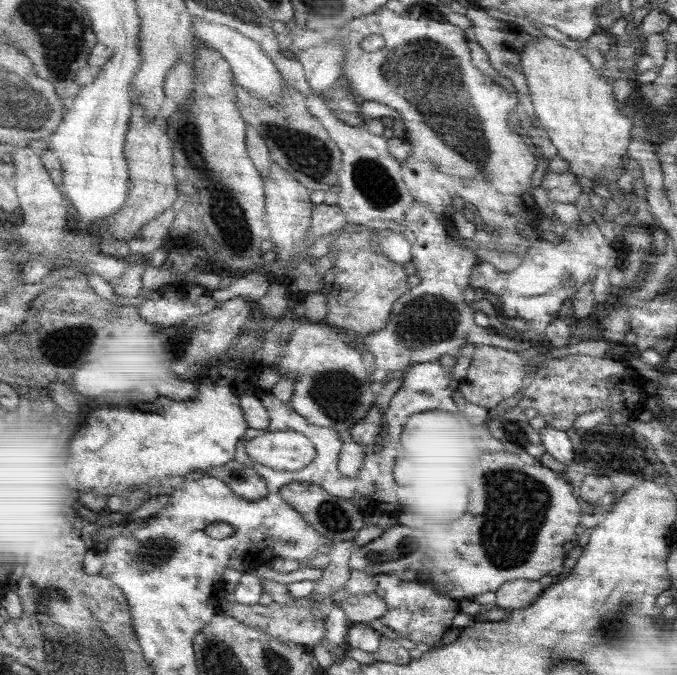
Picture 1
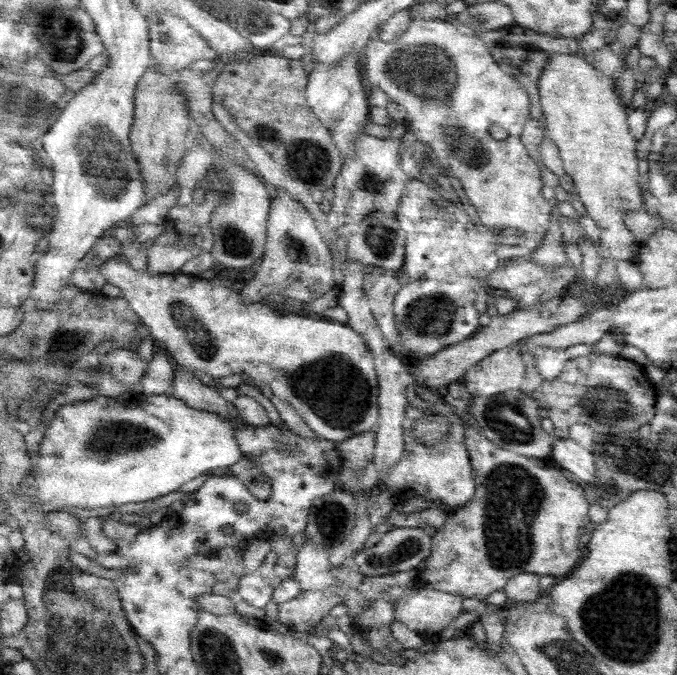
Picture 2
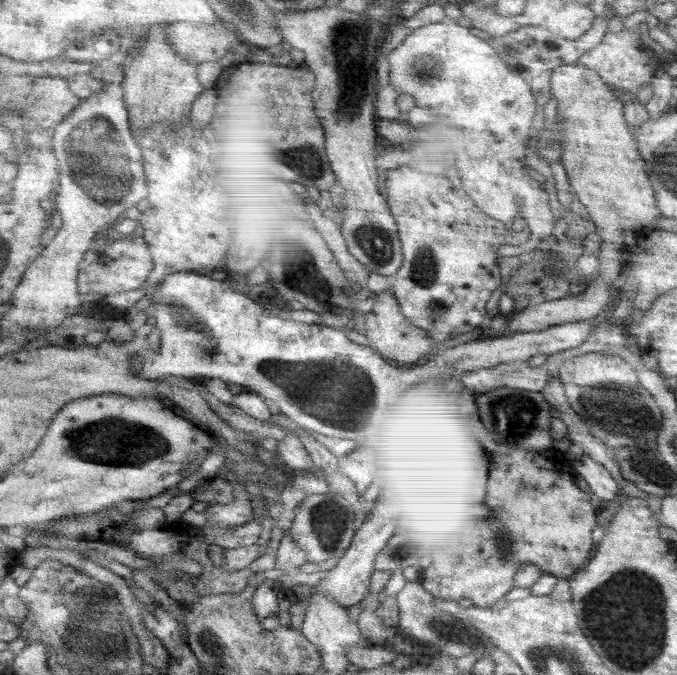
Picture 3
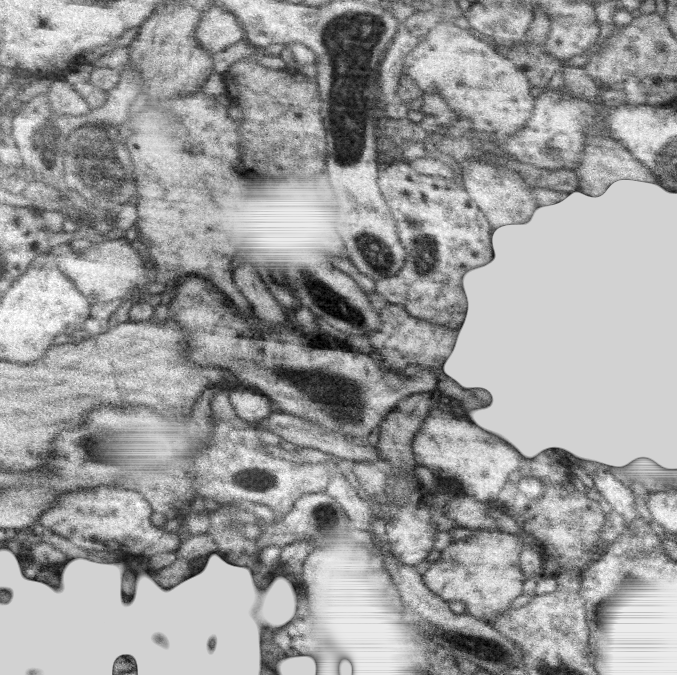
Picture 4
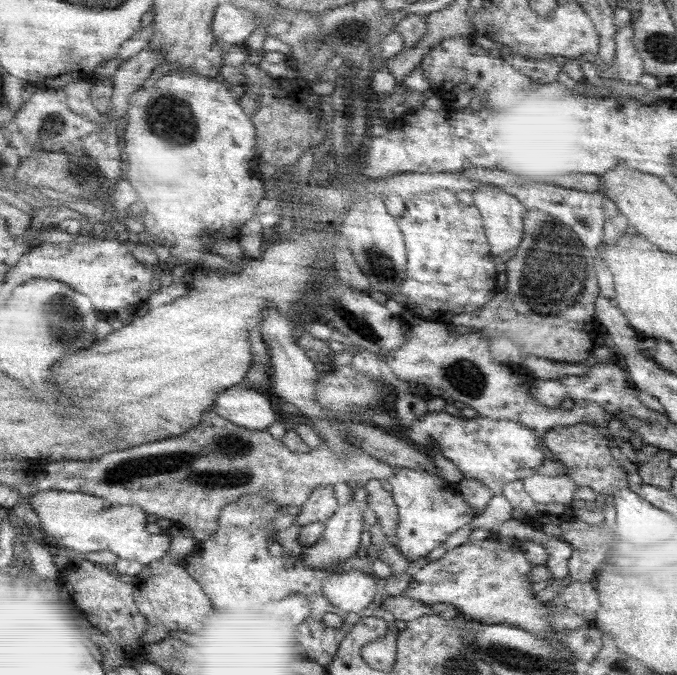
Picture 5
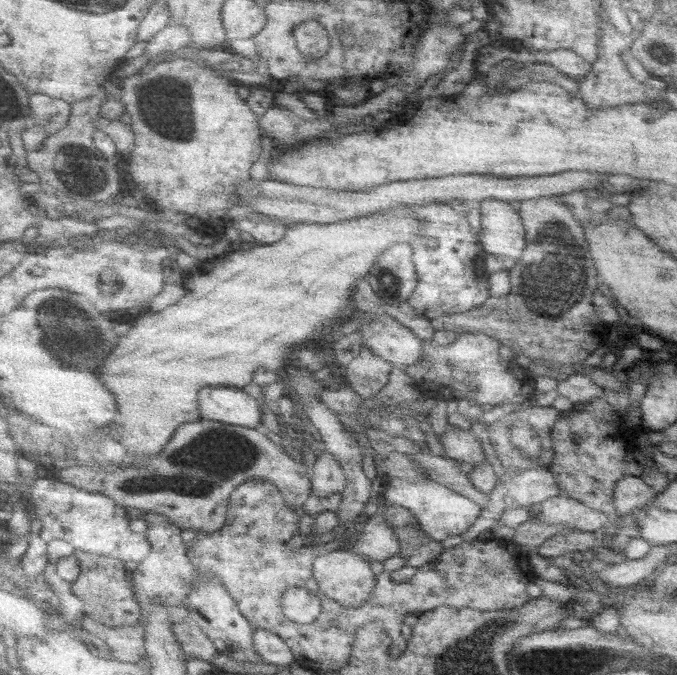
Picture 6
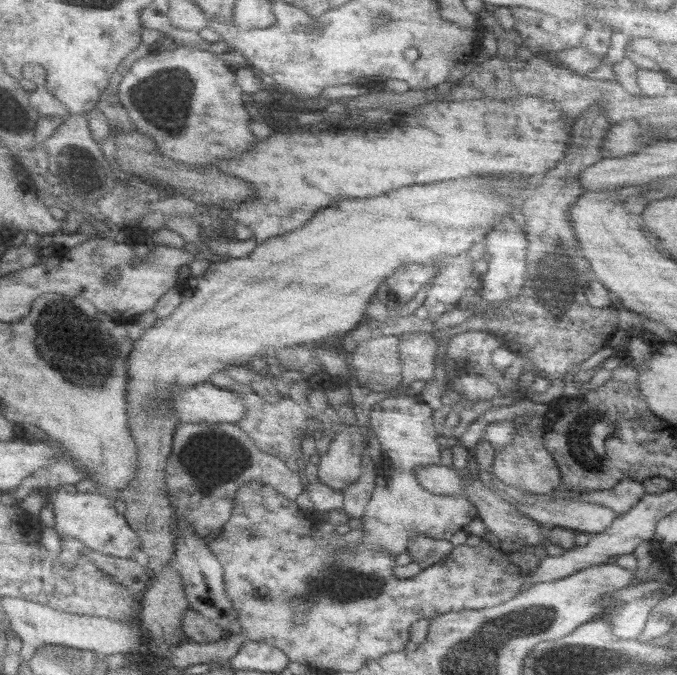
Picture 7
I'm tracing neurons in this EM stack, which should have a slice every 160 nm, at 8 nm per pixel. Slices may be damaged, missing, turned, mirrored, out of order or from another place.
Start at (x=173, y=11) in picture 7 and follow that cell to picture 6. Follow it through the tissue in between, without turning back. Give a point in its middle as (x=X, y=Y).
(x=174, y=38)

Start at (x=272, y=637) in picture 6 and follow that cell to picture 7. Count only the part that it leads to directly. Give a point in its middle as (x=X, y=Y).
(x=262, y=657)

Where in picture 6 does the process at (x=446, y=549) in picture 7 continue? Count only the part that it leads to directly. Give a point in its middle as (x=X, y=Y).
(x=418, y=550)

